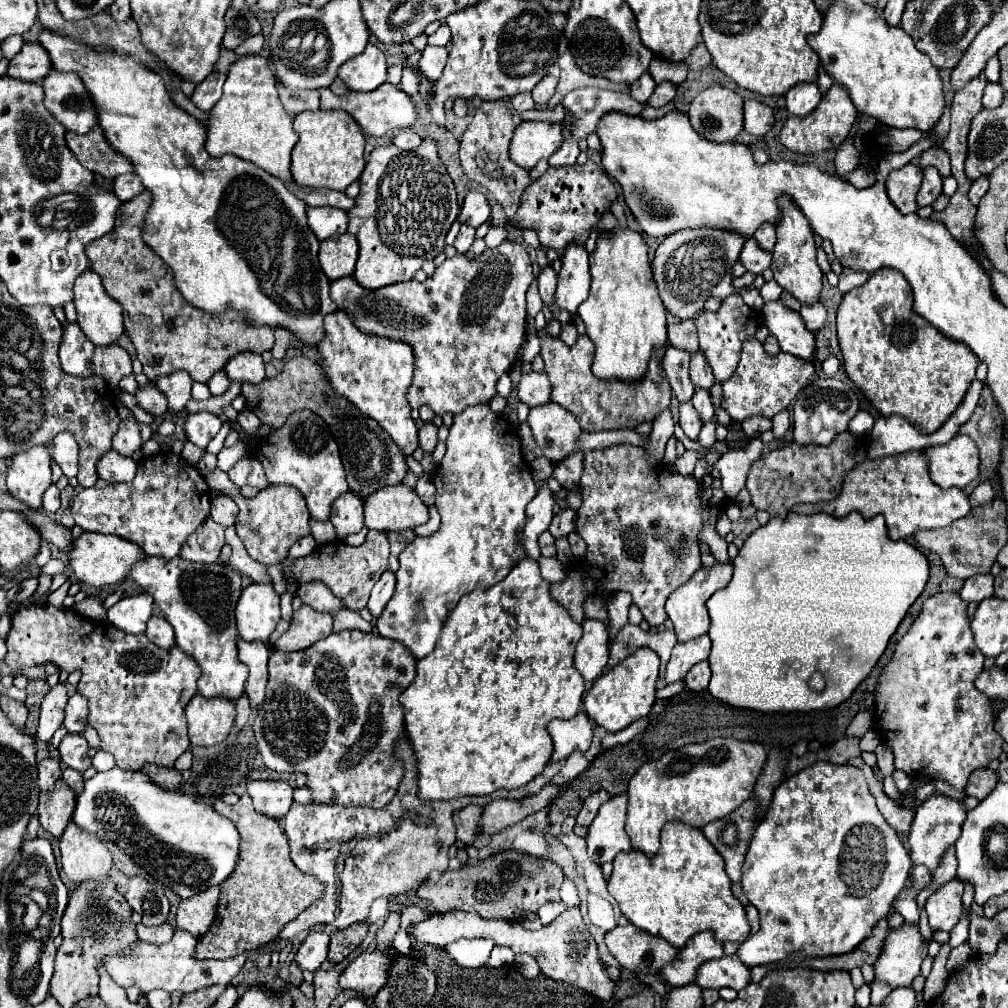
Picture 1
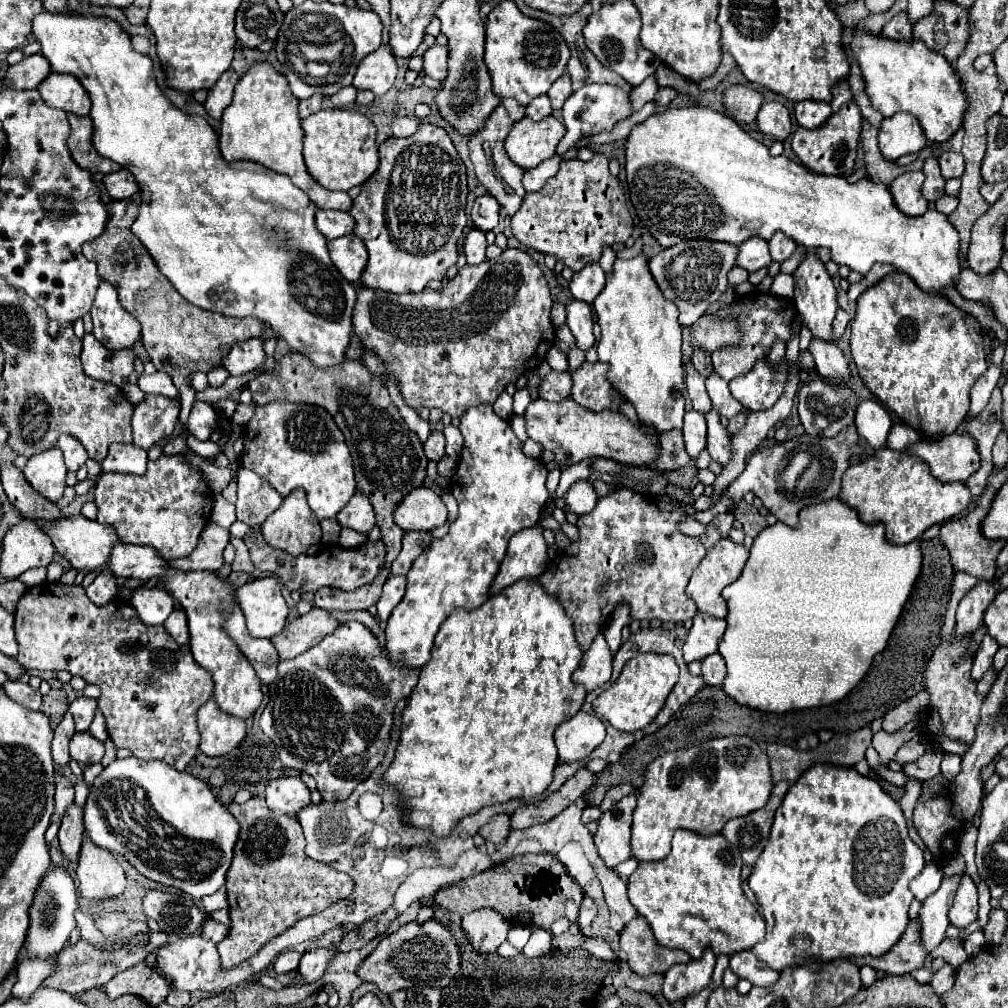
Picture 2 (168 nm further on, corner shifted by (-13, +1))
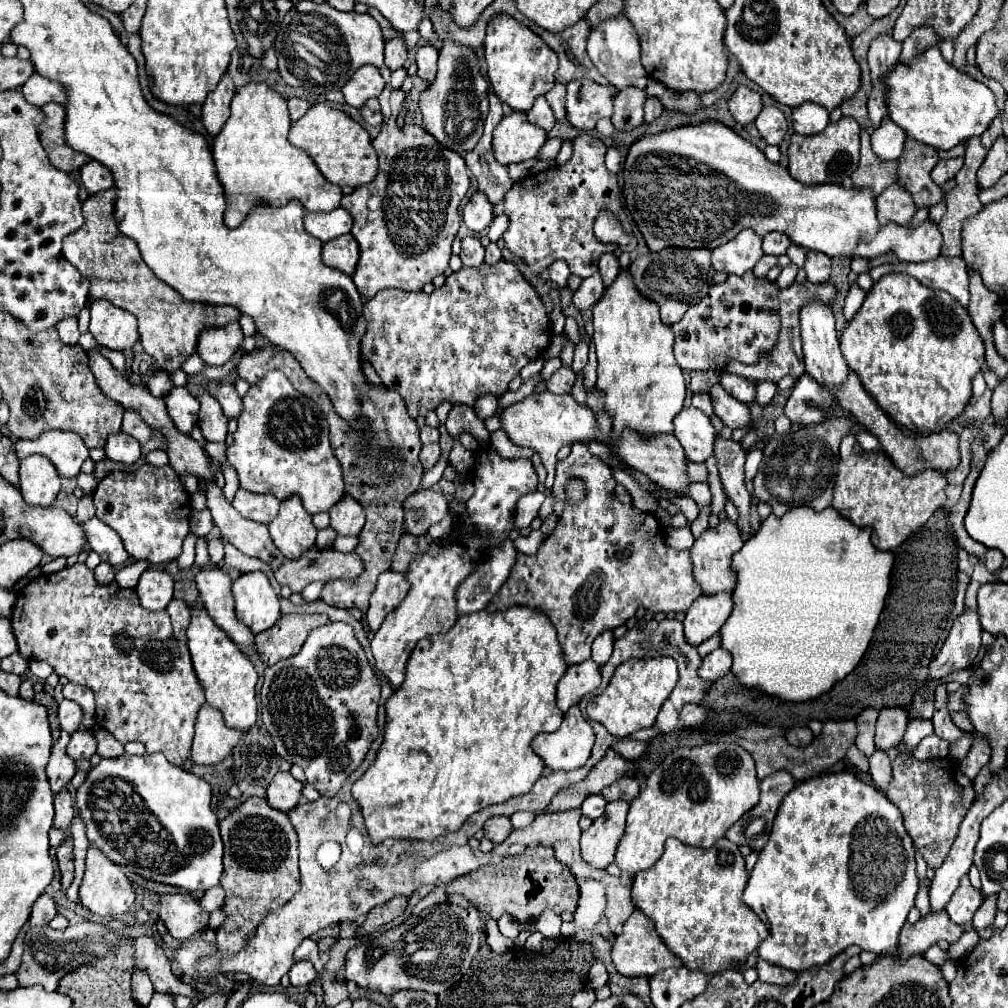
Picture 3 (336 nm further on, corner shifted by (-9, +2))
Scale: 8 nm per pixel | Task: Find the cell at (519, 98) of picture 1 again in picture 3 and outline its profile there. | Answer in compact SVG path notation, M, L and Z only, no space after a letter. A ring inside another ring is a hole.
M537 96L533 108L527 112L527 118L529 118L531 124L535 124L535 126L539 126L539 128L543 128L543 130L547 130L547 132L549 132L549 130L553 128L553 124L555 124L555 116L553 116L553 112L551 112L545 96Z

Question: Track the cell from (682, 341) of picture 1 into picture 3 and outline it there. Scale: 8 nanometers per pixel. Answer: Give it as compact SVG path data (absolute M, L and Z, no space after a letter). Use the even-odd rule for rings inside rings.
M695 370L691 372L691 392L709 392L709 388L719 382L719 374L713 372L713 370Z

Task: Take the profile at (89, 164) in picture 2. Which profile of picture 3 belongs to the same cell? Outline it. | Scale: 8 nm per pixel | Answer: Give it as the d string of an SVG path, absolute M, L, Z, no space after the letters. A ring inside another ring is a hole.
M45 104L43 112L47 120L39 128L39 136L51 164L65 172L77 172L83 164L89 162L89 156L75 152L65 142L65 108L61 104Z

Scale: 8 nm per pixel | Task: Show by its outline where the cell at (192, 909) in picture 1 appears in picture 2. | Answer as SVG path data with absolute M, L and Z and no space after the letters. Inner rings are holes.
M209 917L209 921L205 923L205 929L201 931L201 935L205 937L205 939L211 939L213 943L219 943L225 935L227 935L227 927L225 925L221 925L221 923L217 923L213 917Z

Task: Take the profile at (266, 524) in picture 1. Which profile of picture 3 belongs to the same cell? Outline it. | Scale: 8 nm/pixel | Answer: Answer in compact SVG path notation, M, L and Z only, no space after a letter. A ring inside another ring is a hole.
M297 494L281 502L277 518L267 526L275 546L291 560L297 560L303 552L315 546L317 530L311 522L311 514L305 512Z

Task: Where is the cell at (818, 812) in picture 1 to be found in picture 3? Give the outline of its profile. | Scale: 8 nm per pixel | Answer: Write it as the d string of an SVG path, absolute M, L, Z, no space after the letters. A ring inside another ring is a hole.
M825 772L799 782L783 798L769 842L749 874L743 902L769 928L769 936L757 948L759 956L799 972L829 962L851 944L875 954L893 952L907 914L915 906L917 882L913 840L905 832L899 808L851 772Z

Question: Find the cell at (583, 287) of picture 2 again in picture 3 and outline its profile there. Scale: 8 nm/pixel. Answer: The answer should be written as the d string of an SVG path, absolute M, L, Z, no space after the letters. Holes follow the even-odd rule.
M595 272L593 276L589 278L583 278L581 286L575 290L573 294L573 304L579 308L579 310L589 310L593 308L593 304L601 298L605 286L601 282L601 274Z

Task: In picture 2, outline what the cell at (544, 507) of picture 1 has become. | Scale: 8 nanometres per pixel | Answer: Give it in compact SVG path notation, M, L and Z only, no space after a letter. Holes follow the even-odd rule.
M531 527L523 529L521 533L513 535L509 541L509 549L505 559L501 561L501 569L491 585L491 595L497 595L497 591L513 585L519 579L533 579L541 575L549 563L547 557L547 545L543 541L543 529Z

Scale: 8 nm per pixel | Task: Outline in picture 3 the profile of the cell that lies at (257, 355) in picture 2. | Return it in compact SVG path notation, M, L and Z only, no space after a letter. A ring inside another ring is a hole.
M237 322L227 324L225 328L211 328L211 330L205 330L205 336L201 336L197 354L209 366L223 366L239 352L243 340L245 336Z

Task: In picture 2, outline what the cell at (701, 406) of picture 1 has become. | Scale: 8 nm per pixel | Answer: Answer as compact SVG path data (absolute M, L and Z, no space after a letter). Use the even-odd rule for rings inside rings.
M713 409L707 415L707 427L709 427L709 435L707 435L707 451L711 455L713 461L717 461L721 467L725 467L731 461L731 433L719 423L719 413Z

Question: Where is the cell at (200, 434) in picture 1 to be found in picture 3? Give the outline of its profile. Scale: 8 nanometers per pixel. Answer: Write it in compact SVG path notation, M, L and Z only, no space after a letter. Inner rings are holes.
M175 386L167 396L165 404L169 410L169 416L173 418L175 426L183 434L191 434L191 430L197 424L197 414L199 414L199 400L187 390Z

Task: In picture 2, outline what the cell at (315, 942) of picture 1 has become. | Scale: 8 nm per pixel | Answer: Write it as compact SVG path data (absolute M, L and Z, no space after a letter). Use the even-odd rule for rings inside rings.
M331 949L307 951L307 953L301 957L301 963L299 963L299 973L301 973L301 977L305 979L305 983L315 983L315 981L323 975L325 965L329 963L331 957L333 957L333 951L331 951Z

